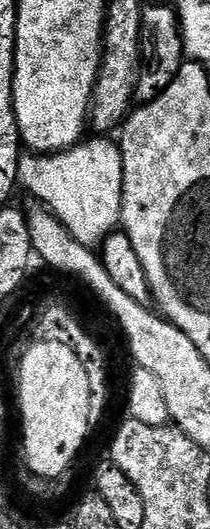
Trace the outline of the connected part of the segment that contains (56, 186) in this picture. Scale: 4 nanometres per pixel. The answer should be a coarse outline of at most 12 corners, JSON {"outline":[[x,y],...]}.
{"outline":[[120,145],[22,153],[17,185],[93,248],[121,224]]}

